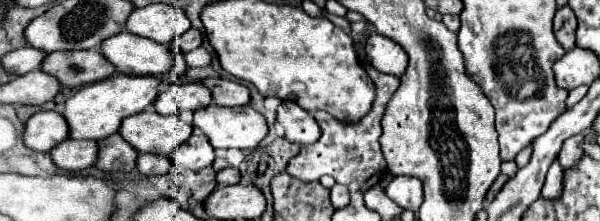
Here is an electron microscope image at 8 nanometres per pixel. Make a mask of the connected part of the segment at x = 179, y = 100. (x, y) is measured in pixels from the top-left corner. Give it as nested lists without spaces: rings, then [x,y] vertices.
[[[202,82],[192,84],[172,84],[168,90],[158,94],[154,100],[154,110],[158,114],[180,114],[184,110],[198,110],[212,102],[210,90]]]

